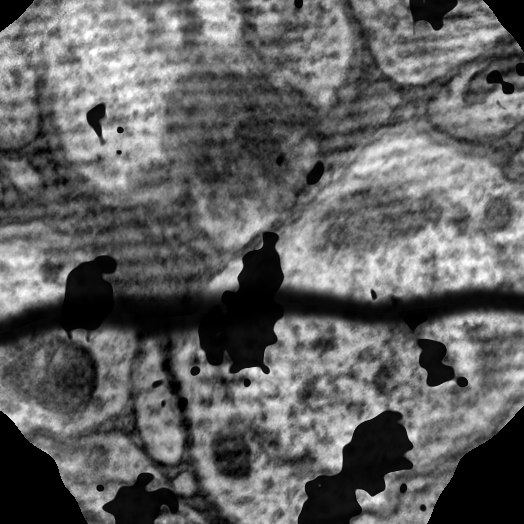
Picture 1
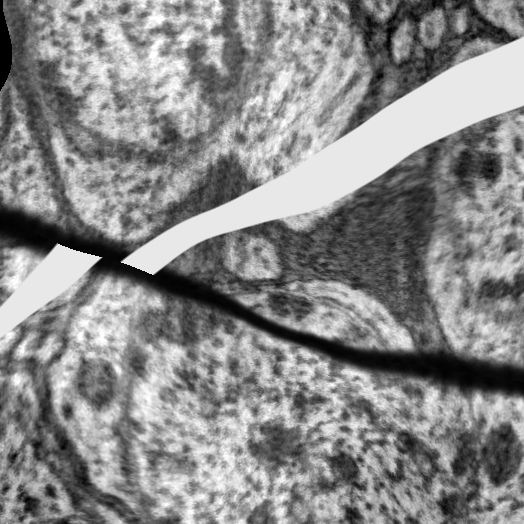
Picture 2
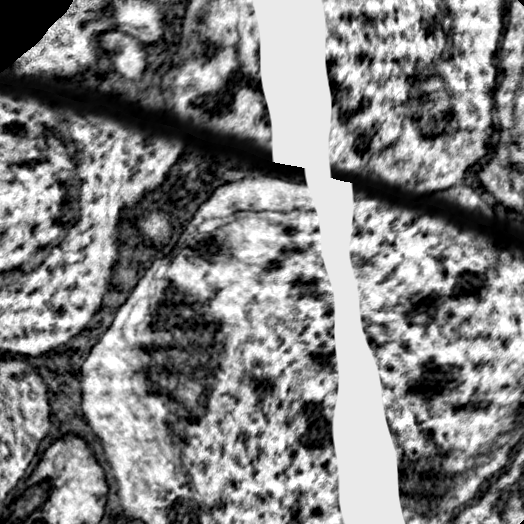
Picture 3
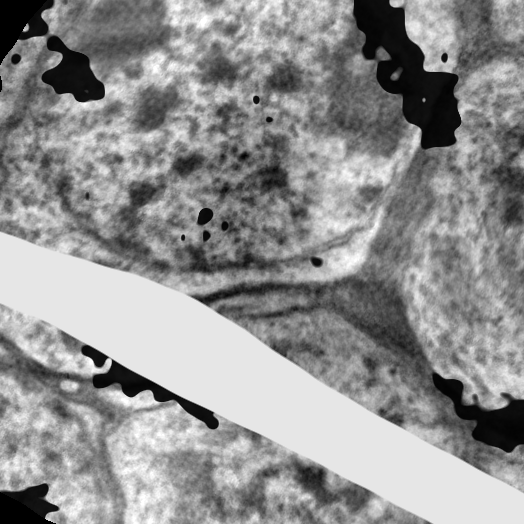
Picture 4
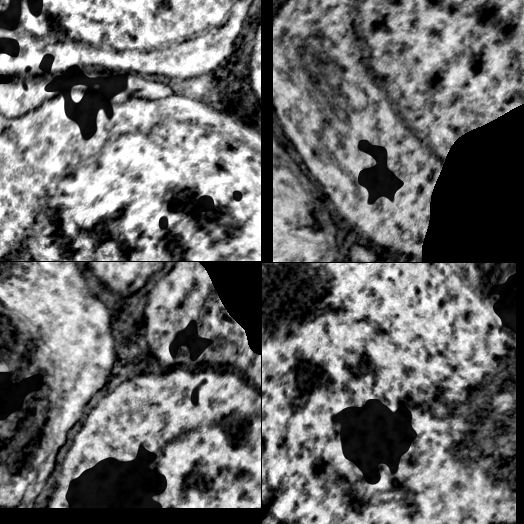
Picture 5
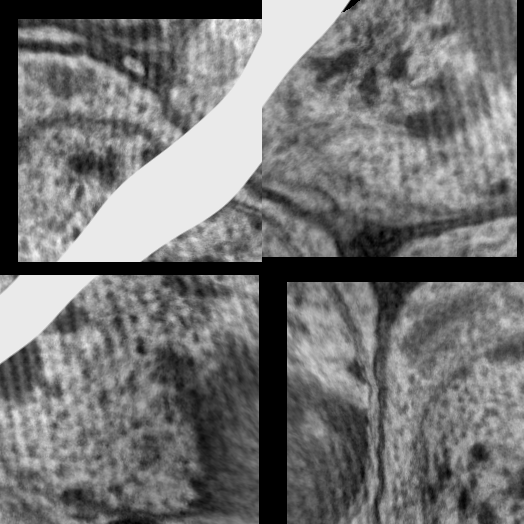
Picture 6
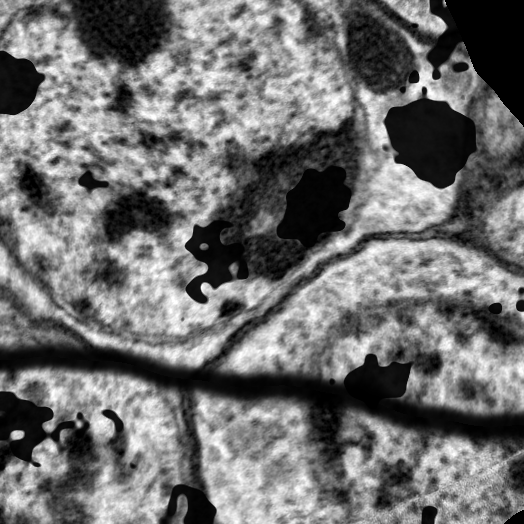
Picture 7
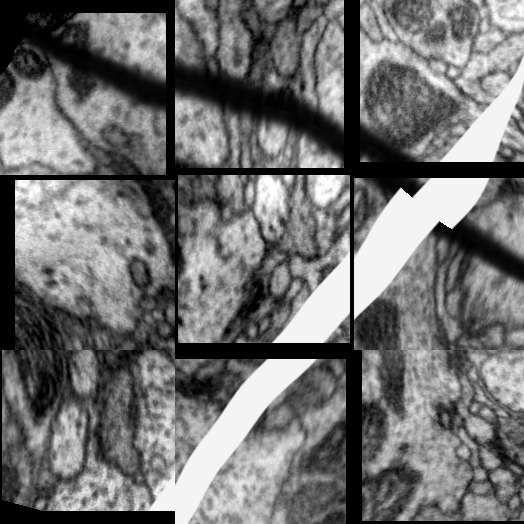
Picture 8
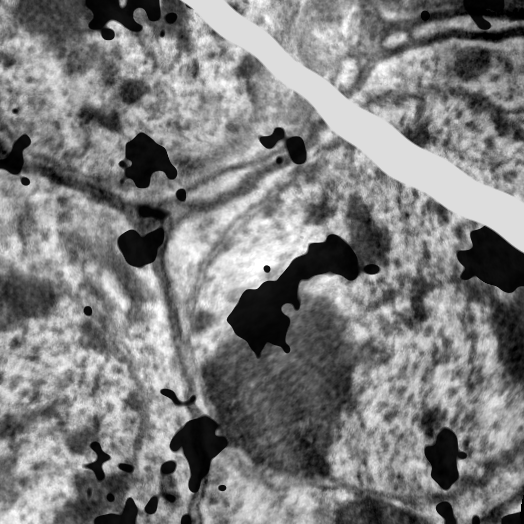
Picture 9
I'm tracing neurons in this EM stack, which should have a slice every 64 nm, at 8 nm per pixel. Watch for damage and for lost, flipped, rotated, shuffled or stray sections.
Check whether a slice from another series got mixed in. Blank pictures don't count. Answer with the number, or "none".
8

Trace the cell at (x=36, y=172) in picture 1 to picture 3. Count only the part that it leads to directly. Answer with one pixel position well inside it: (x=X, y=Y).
(x=128, y=55)

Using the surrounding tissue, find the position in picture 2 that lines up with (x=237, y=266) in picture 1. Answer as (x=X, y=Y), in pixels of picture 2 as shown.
(x=296, y=286)

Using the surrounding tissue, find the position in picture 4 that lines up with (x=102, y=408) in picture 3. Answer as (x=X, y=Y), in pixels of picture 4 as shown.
(x=437, y=29)

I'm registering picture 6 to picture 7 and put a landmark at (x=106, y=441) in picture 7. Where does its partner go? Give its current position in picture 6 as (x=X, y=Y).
(x=427, y=148)

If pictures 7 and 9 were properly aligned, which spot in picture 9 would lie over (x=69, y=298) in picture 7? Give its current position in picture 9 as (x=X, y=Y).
(x=319, y=164)

